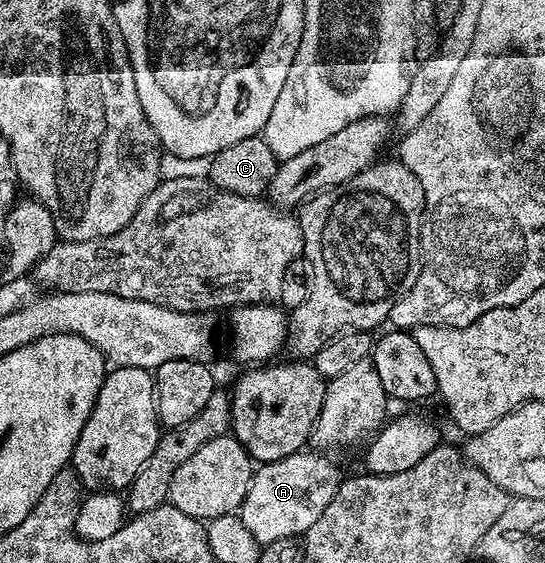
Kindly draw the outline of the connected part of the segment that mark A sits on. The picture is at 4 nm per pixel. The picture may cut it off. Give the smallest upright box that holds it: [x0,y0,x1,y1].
[237,451,341,546]

